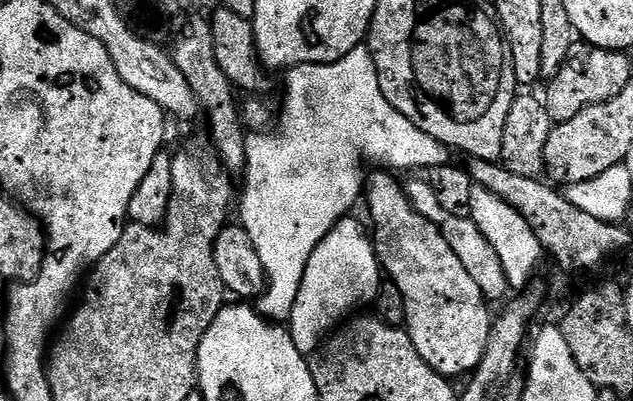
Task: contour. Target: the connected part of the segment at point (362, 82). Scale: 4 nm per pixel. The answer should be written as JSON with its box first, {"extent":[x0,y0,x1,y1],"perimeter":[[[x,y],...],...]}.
{"extent":[240,44,440,325],"perimeter":[[[365,44],[352,49],[350,53],[337,59],[336,62],[327,64],[301,63],[299,66],[287,68],[284,75],[286,75],[286,99],[280,115],[278,129],[274,135],[254,133],[247,138],[246,169],[244,172],[246,184],[243,185],[242,191],[240,187],[240,199],[242,195],[242,219],[240,219],[240,225],[246,230],[246,236],[249,237],[250,243],[256,249],[256,254],[260,257],[260,265],[264,265],[267,281],[266,289],[257,300],[256,307],[265,319],[279,325],[285,324],[290,318],[296,302],[296,295],[300,292],[301,281],[304,280],[304,271],[308,266],[309,258],[312,257],[313,250],[320,245],[325,235],[341,219],[347,218],[349,211],[346,210],[357,201],[358,194],[361,191],[363,194],[364,175],[362,179],[362,159],[371,159],[372,162],[378,163],[374,165],[385,165],[390,169],[395,169],[394,167],[423,167],[423,169],[429,169],[435,166],[436,159],[434,159],[434,154],[440,151],[440,144],[431,135],[424,133],[420,129],[416,129],[416,125],[412,125],[412,121],[408,121],[408,117],[401,115],[384,97],[384,93],[380,89],[379,73],[376,69],[375,59],[371,55],[369,46]]]}

